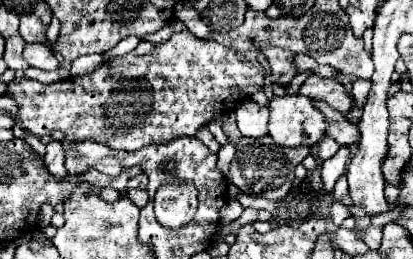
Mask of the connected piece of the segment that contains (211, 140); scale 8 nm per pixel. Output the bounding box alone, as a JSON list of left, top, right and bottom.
[194,126,220,154]

